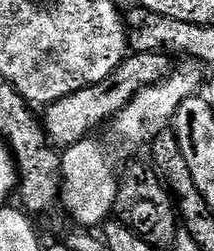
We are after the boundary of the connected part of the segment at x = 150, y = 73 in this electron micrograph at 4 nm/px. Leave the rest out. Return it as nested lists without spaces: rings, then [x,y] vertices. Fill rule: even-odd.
[[[136,54],[125,58],[122,65],[107,77],[101,84],[93,84],[89,88],[81,88],[61,100],[50,103],[46,107],[47,115],[42,115],[41,121],[48,138],[56,147],[66,148],[79,141],[90,138],[96,133],[102,122],[110,123],[116,114],[122,112],[127,104],[146,86],[162,81],[169,73],[168,55],[166,54]]]

